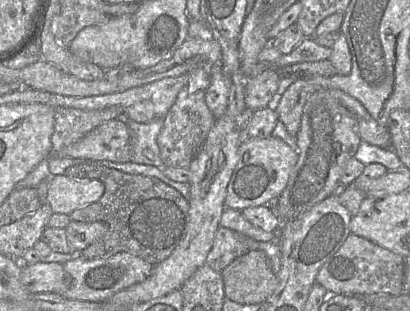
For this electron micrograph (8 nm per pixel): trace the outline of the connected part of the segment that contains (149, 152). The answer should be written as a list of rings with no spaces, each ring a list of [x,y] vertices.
[[[125,119],[131,137],[131,162],[152,165],[160,169],[165,167],[157,144],[157,137],[163,126],[163,120],[154,119],[150,122],[138,123]]]

